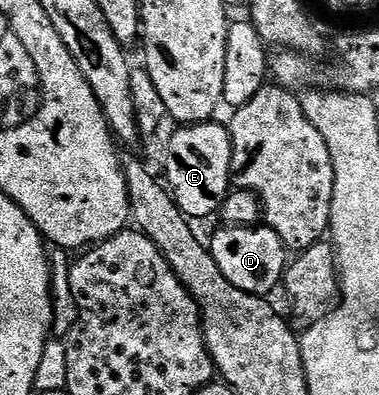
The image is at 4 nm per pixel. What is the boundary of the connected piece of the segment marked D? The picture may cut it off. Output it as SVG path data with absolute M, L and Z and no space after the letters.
M231 225L221 227L214 233L214 238L208 241L208 248L216 266L220 267L224 278L240 291L259 295L270 295L270 292L281 286L288 264L287 246L282 244L280 235L269 227L253 225Z

